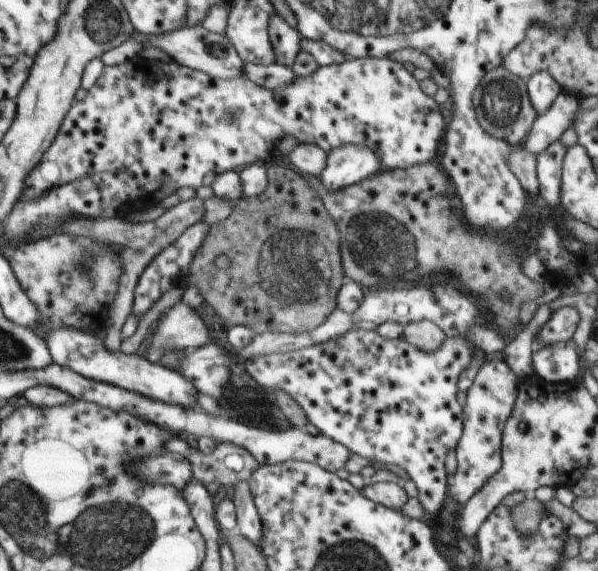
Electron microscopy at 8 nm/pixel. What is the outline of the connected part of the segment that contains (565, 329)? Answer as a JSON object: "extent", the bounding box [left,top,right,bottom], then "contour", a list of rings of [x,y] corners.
{"extent":[532,306,579,351],"contour":[[[572,306],[559,307],[553,310],[550,319],[540,327],[532,341],[532,350],[536,351],[547,345],[567,343],[579,322],[578,312]]]}

